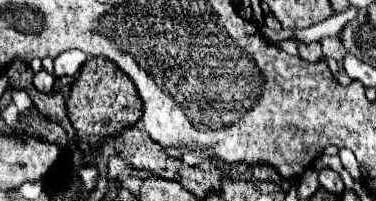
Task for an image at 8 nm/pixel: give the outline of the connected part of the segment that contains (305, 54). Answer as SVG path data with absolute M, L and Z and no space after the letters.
M298 43L298 49L300 49L300 57L306 59L306 61L320 61L322 59L322 49L320 49L320 43Z

